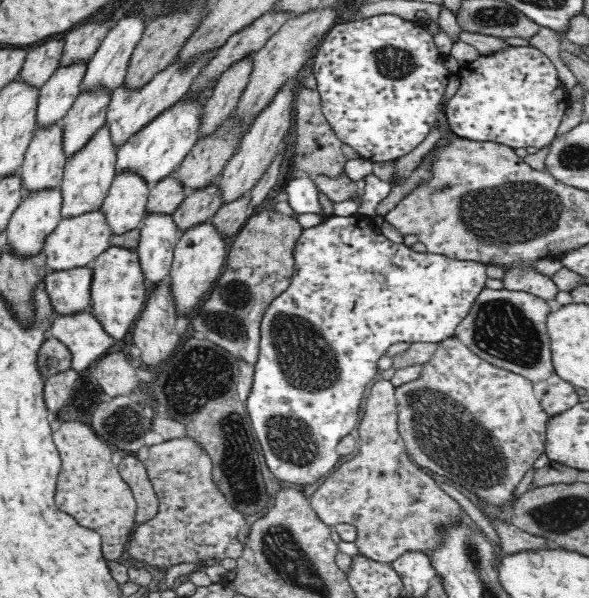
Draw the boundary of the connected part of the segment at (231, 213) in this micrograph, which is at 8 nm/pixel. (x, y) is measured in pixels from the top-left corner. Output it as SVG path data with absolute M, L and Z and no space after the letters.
M250 192L239 196L237 200L224 202L219 210L212 216L210 221L219 229L219 232L227 237L235 236L250 217Z

